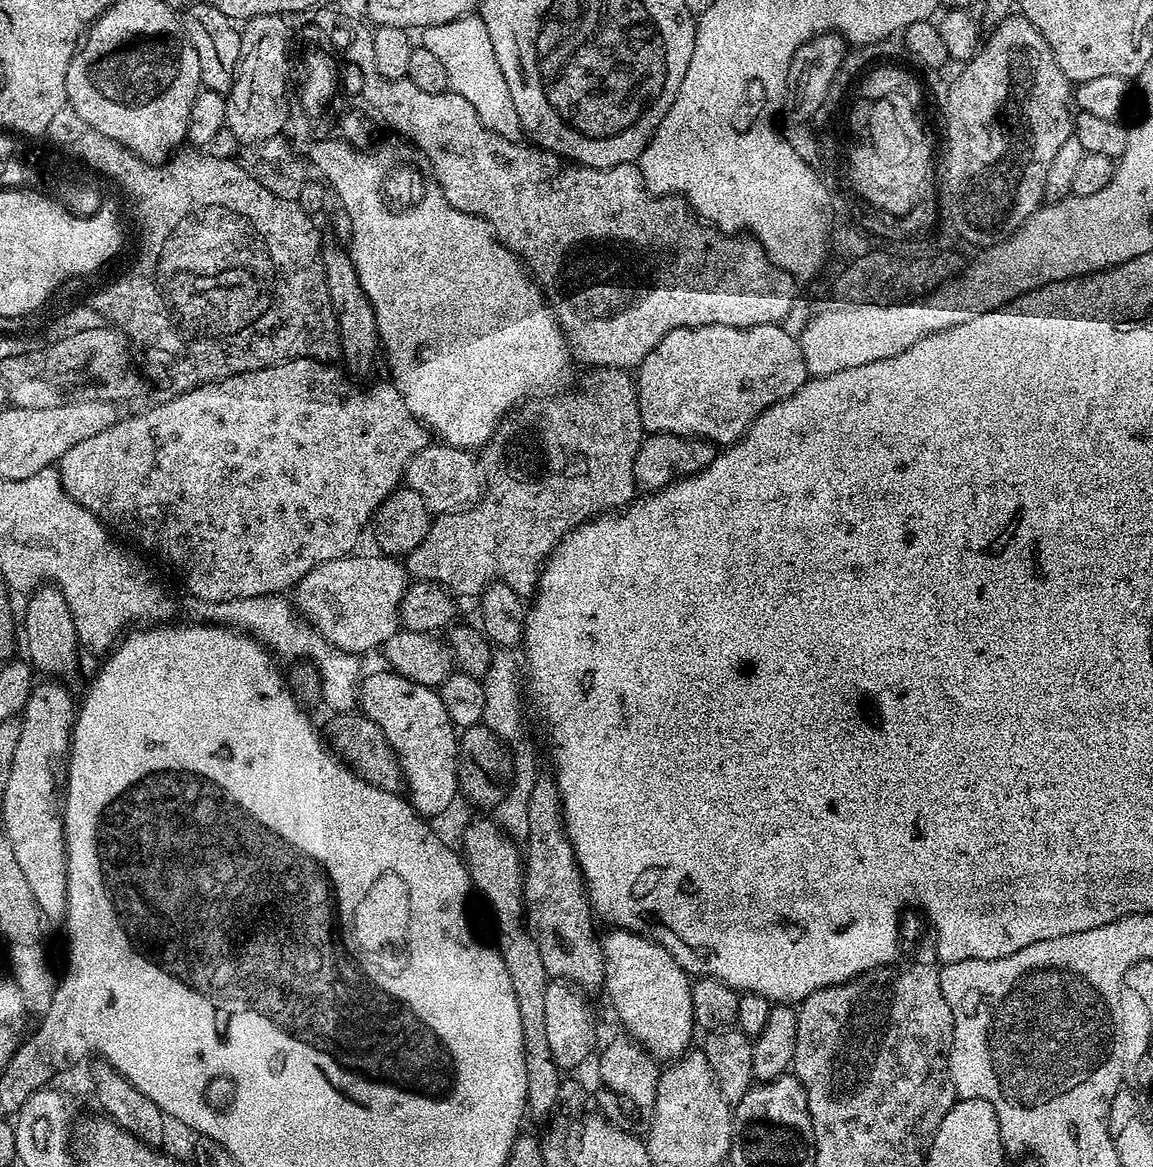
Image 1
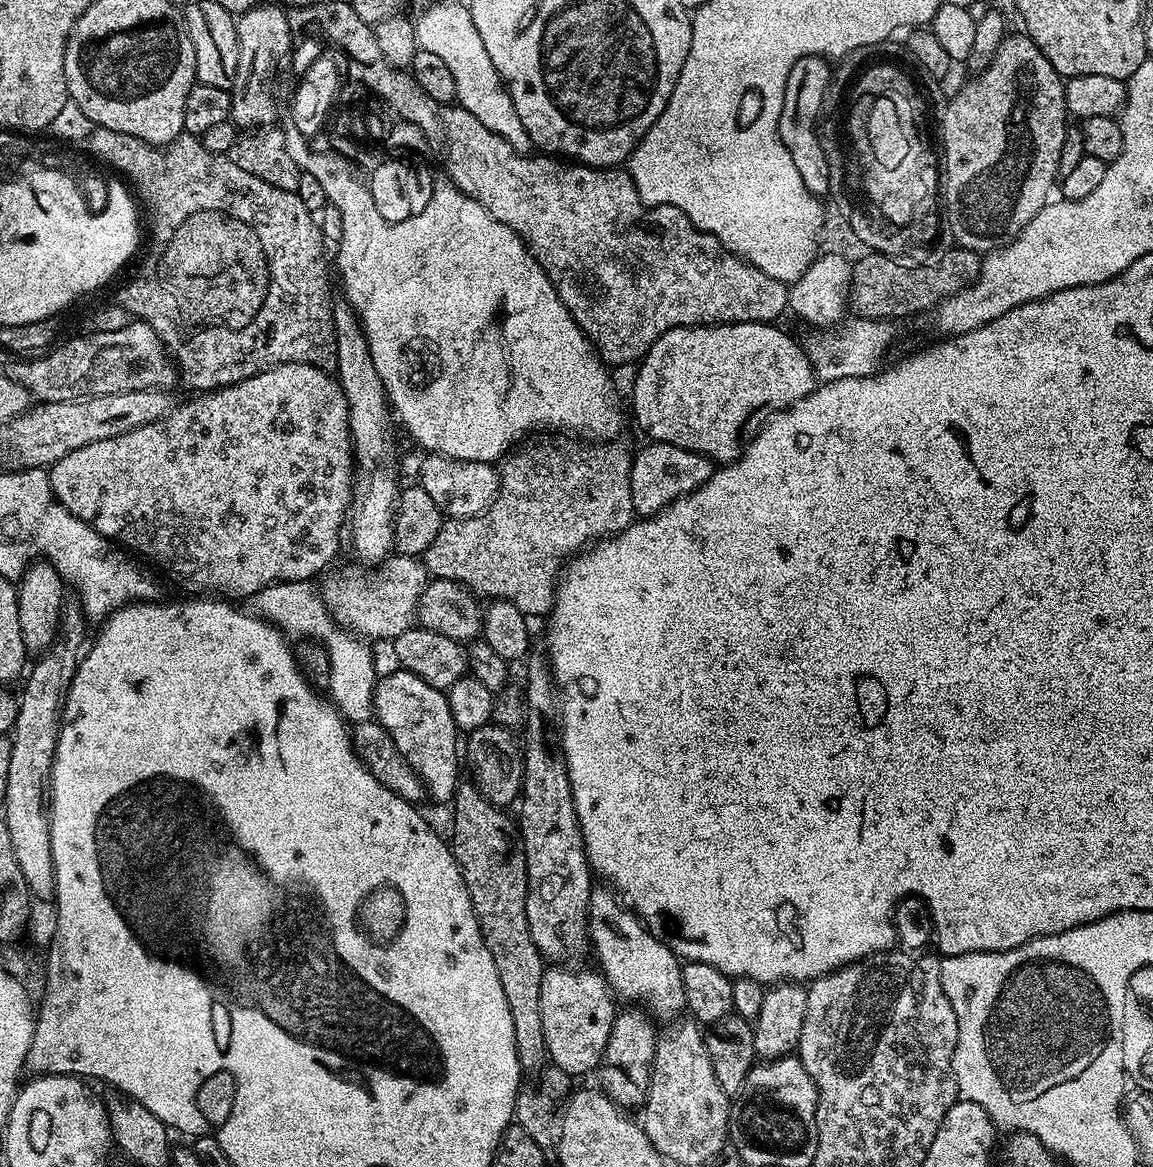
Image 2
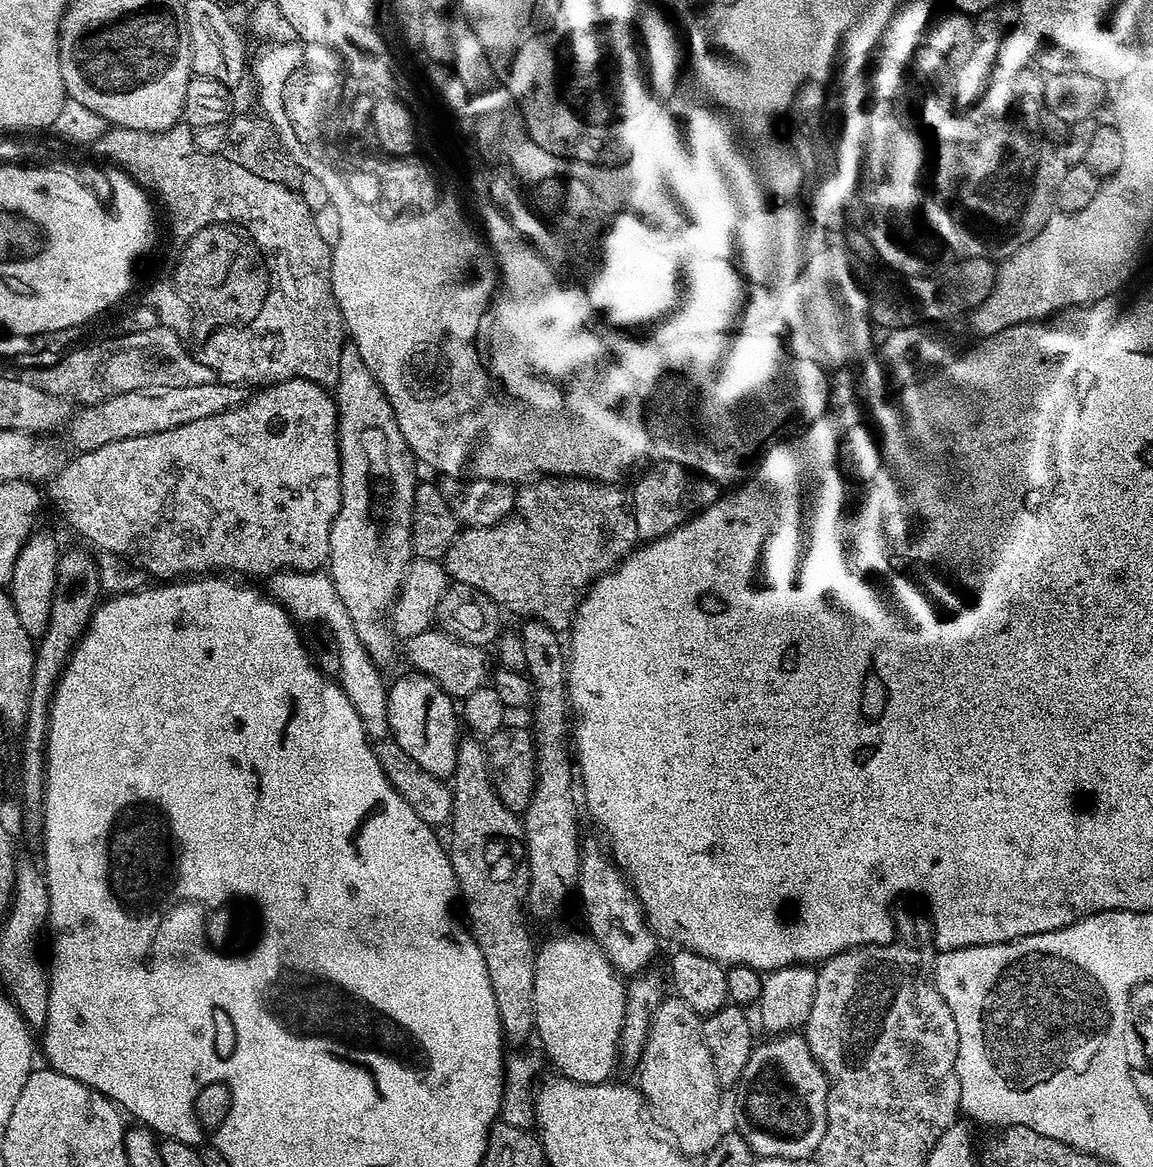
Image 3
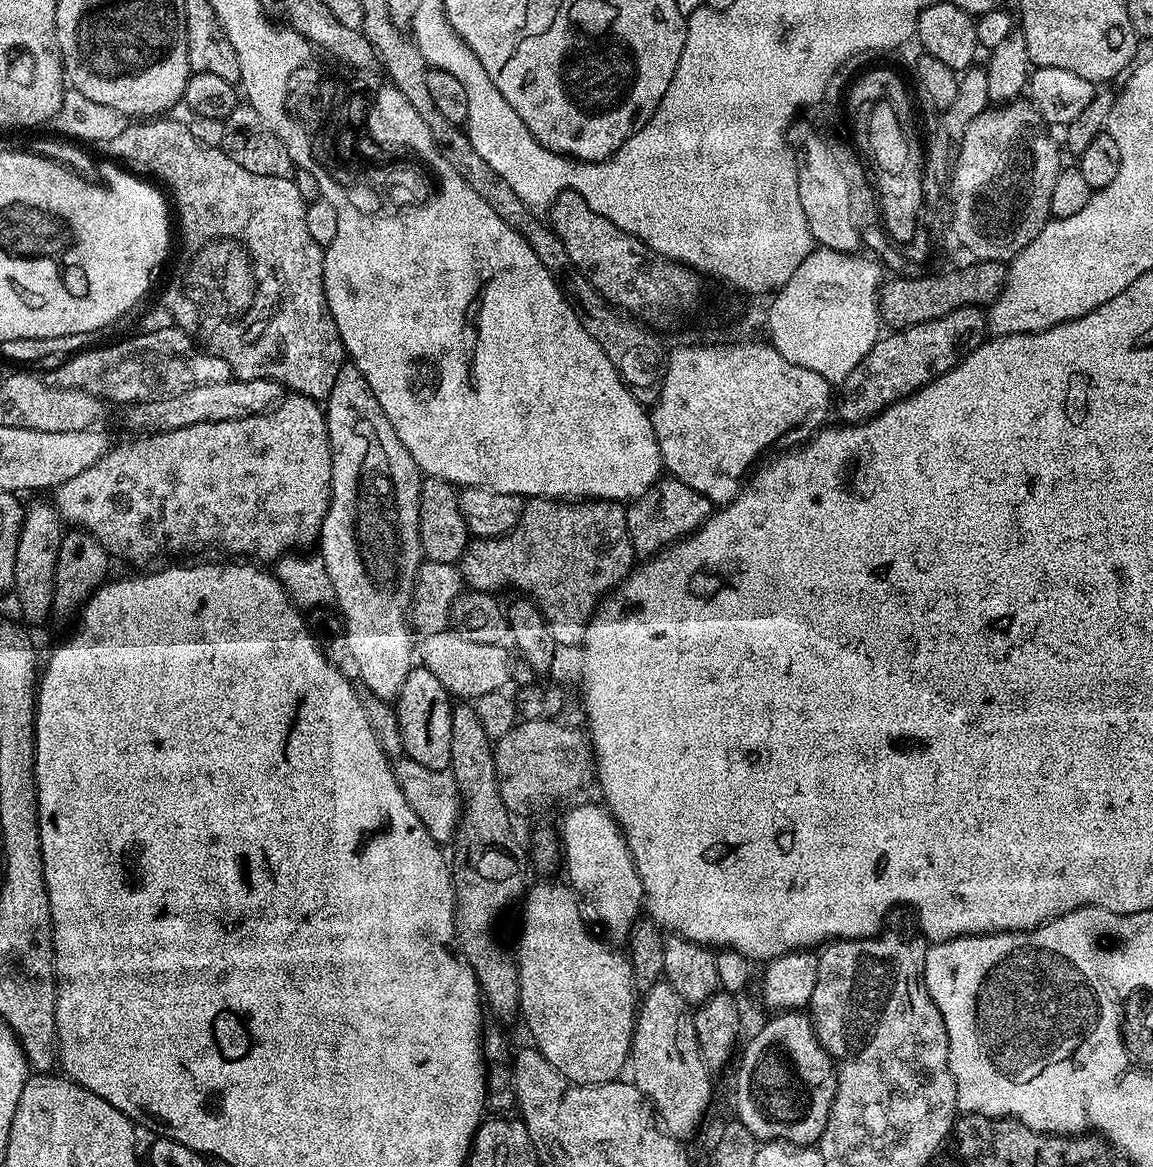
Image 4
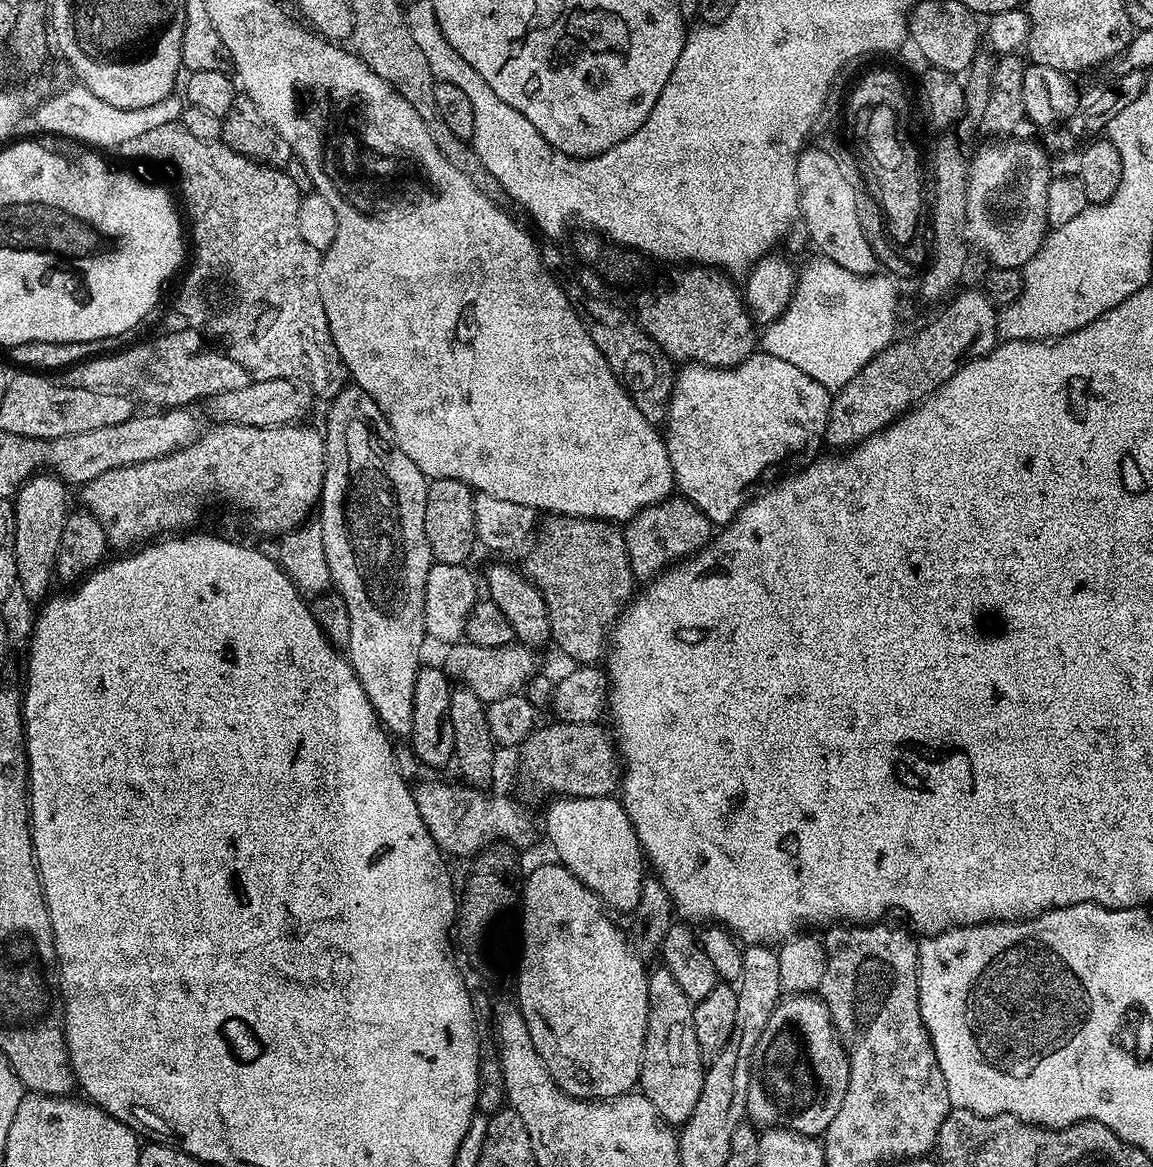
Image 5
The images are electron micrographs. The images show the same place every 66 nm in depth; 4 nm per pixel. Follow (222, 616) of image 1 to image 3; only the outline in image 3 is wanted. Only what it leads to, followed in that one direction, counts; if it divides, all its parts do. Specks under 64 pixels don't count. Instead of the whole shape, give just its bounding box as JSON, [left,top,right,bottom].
[266,570,389,742]

